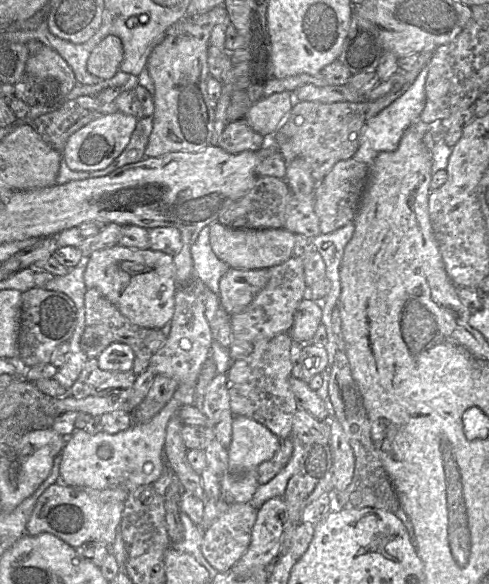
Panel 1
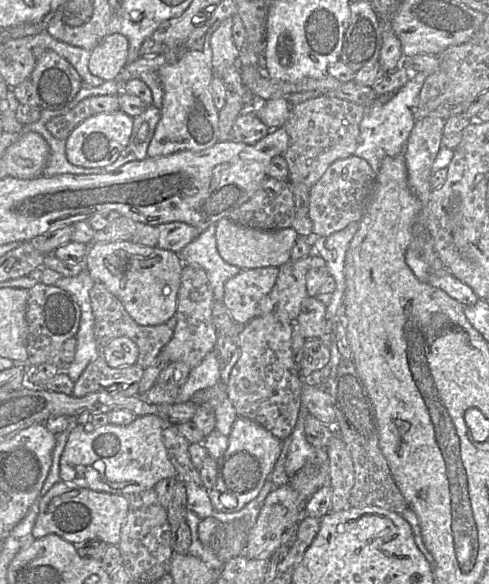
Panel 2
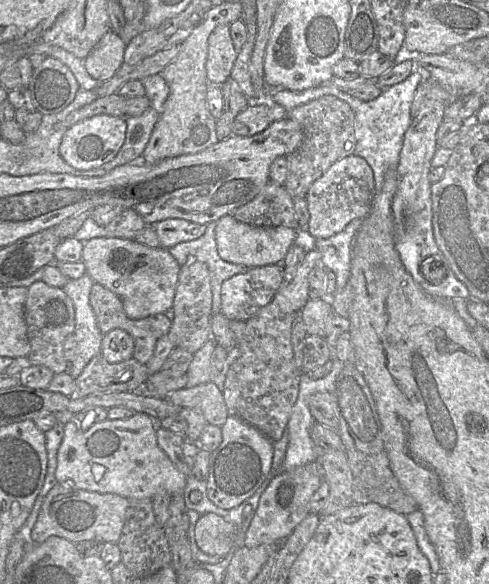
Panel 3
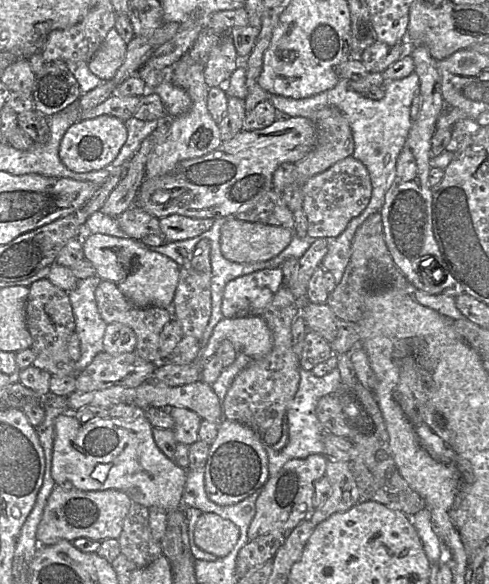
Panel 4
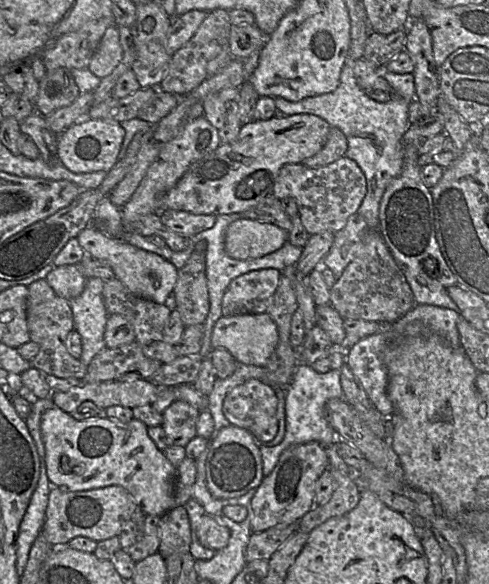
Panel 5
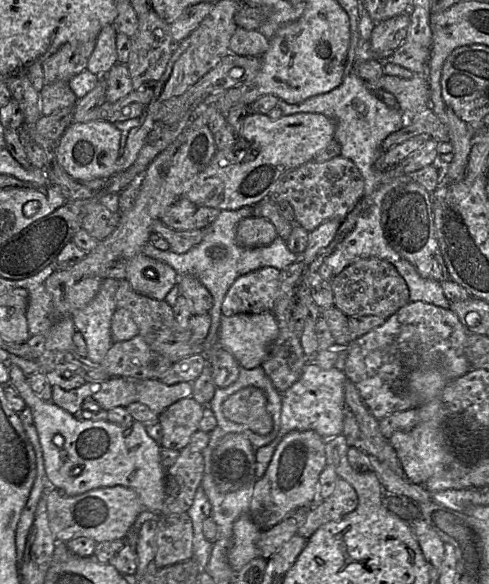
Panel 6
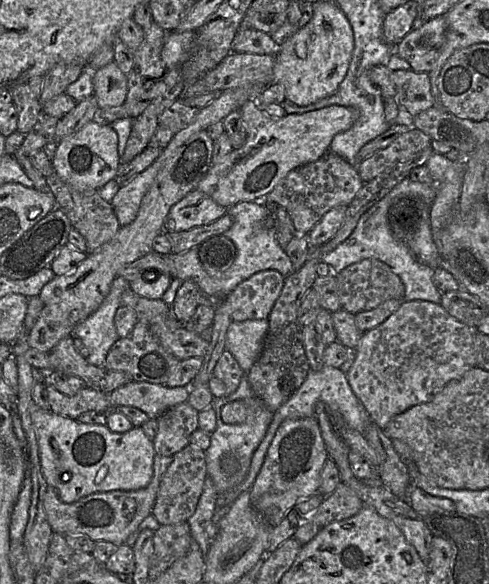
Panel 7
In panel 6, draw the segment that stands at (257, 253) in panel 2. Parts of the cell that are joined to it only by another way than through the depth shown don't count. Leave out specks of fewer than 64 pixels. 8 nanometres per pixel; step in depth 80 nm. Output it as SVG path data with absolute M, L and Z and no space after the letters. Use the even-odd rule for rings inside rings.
M266 218L242 219L236 227L236 241L244 247L259 247L271 244L279 236L274 225Z

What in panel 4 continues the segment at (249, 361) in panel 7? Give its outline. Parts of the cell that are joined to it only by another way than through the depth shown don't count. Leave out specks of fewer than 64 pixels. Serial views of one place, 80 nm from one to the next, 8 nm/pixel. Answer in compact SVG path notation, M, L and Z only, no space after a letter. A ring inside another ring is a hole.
M249 316L249 317L242 317L242 318L224 318L219 321L219 323L215 326L213 333L211 334L208 343L201 347L201 340L200 340L200 354L198 359L195 362L198 362L201 366L206 362L212 355L214 355L217 351L217 347L223 340L229 340L234 349L238 354L245 354L252 359L257 359L265 356L268 354L273 345L273 339L270 329L268 328L264 318L262 316Z

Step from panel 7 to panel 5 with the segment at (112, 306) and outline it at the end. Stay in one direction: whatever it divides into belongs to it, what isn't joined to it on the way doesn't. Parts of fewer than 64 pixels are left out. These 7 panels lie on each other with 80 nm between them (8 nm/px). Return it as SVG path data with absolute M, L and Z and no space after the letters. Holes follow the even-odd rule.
M88 278L83 292L69 300L74 328L82 342L82 355L79 360L87 366L106 348L104 333L109 314L102 297L104 283L100 278Z

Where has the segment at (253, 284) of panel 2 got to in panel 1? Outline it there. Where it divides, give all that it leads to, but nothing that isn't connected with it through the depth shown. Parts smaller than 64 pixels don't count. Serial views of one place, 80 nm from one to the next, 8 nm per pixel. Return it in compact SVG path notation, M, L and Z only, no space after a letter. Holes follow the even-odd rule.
M229 268L220 280L219 298L228 315L242 312L268 281L268 269Z

